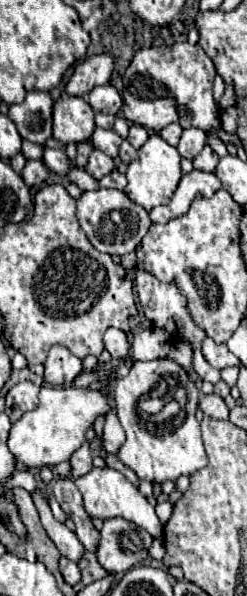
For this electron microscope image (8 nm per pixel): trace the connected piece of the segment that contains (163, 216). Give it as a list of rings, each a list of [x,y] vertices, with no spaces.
[[[192,170],[190,174],[182,176],[182,180],[178,184],[178,190],[174,192],[174,198],[170,200],[170,204],[150,210],[150,220],[154,224],[166,224],[166,222],[170,222],[174,218],[180,218],[180,216],[184,216],[188,212],[192,200],[210,198],[220,188],[222,188],[222,184],[212,172]]]

